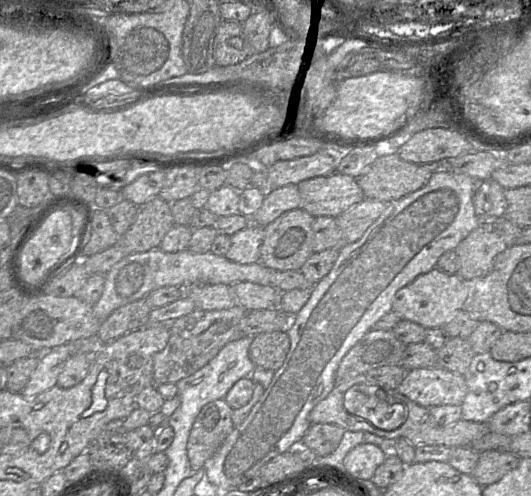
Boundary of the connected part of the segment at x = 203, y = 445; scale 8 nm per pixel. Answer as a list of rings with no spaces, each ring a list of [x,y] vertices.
[[[224,400],[206,404],[193,423],[188,442],[188,459],[193,471],[198,471],[233,431],[234,409]]]

